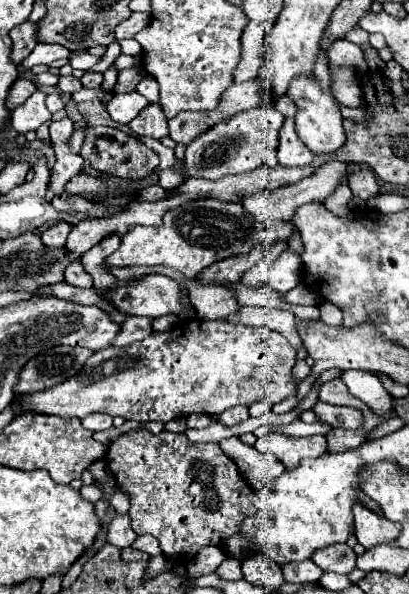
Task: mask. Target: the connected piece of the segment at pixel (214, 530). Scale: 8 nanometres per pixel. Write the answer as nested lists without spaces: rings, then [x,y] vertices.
[[[133,429],[119,435],[109,445],[105,461],[121,491],[129,495],[133,531],[159,539],[163,553],[177,563],[189,563],[203,547],[219,545],[223,539],[231,537],[241,529],[243,519],[255,511],[255,491],[243,481],[234,461],[221,451],[219,443],[191,443],[179,433],[163,431],[161,435],[151,435],[147,429]]]

